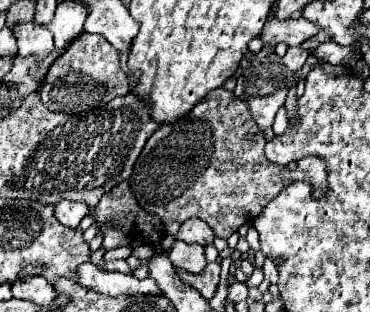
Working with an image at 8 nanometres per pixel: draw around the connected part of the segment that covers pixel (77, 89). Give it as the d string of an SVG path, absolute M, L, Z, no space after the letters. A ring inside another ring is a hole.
M82 33L48 69L40 99L50 111L84 113L98 109L114 97L126 95L128 91L128 77L120 67L118 51L102 35Z

